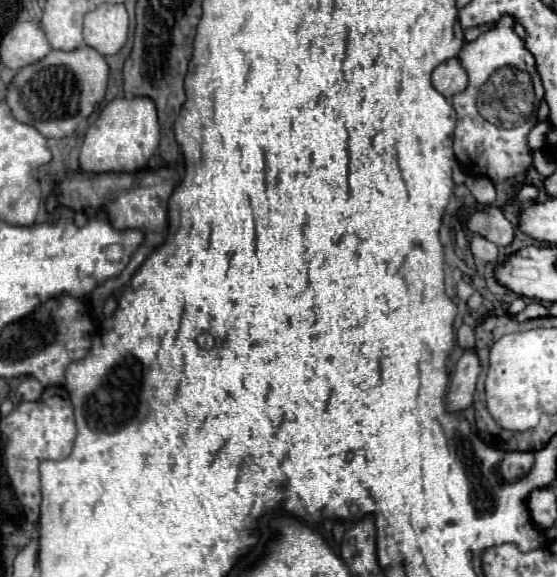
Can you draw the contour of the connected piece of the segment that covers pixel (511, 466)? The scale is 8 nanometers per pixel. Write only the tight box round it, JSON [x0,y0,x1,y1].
[498,451,534,483]

